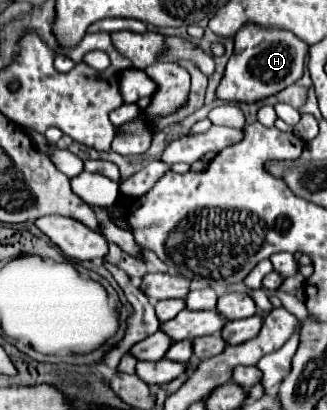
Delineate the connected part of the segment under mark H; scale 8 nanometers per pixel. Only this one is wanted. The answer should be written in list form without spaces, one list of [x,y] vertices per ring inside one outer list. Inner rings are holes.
[[[246,23],[234,37],[234,53],[226,65],[224,77],[216,89],[216,99],[226,103],[256,103],[294,85],[304,75],[308,45],[290,31],[276,31]]]

